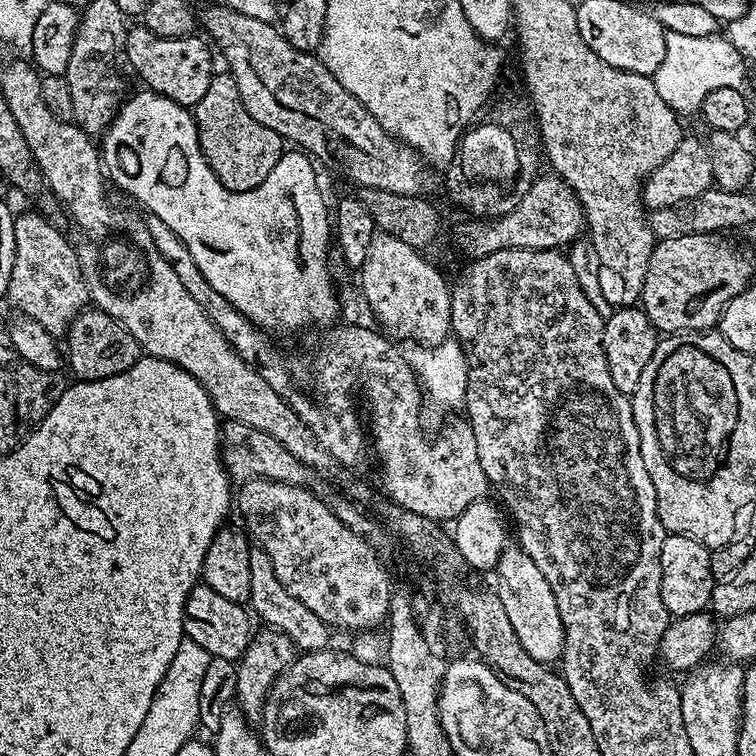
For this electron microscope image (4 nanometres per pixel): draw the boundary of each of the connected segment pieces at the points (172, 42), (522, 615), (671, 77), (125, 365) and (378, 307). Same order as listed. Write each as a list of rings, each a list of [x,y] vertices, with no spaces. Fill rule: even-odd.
[[[137,26],[133,32],[131,29],[127,33],[124,42],[127,67],[132,67],[140,75],[140,80],[144,83],[141,85],[145,89],[162,94],[183,108],[195,109],[196,104],[202,102],[202,94],[206,94],[214,75],[213,49],[207,43],[204,45],[198,37],[199,35],[193,34],[186,38],[162,38],[155,36],[148,28]]]
[[[505,550],[494,569],[495,594],[502,602],[502,610],[506,610],[506,618],[510,618],[510,626],[514,626],[522,650],[540,664],[555,665],[555,660],[557,663],[564,655],[564,627],[558,614],[558,602],[554,602],[554,590],[550,590],[550,582],[546,582],[542,570],[534,566],[524,551],[512,551]]]
[[[669,33],[666,44],[666,55],[659,70],[655,72],[653,80],[655,90],[661,95],[671,109],[680,116],[699,113],[700,106],[706,94],[723,87],[745,93],[748,78],[746,76],[746,59],[730,40],[720,36],[706,38],[691,38],[686,35]]]
[[[92,306],[80,313],[66,333],[66,364],[72,367],[72,372],[77,381],[81,380],[101,380],[102,378],[114,378],[114,374],[122,374],[130,370],[140,361],[142,349],[130,334],[110,314],[100,311]]]
[[[377,231],[371,238],[371,242],[367,248],[366,260],[364,260],[358,275],[360,275],[360,282],[362,284],[362,294],[375,318],[380,322],[379,327],[393,339],[410,340],[412,344],[421,347],[432,347],[434,345],[440,345],[444,340],[449,339],[451,335],[452,319],[450,318],[450,302],[452,301],[451,285],[449,281],[446,282],[443,274],[436,270],[424,257],[424,254],[417,248],[409,246],[406,242],[402,242],[401,239],[394,238],[393,235],[387,235],[382,231]]]

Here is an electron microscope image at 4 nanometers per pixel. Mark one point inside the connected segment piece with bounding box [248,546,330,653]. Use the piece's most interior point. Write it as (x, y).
(276, 608)

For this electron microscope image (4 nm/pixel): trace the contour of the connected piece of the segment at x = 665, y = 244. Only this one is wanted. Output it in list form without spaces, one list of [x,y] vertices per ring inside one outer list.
[[[692,235],[682,238],[657,239],[646,266],[642,307],[650,322],[660,334],[679,334],[682,332],[706,332],[715,329],[720,323],[724,307],[748,287],[752,276],[752,264],[740,252],[719,244],[718,239],[709,235]]]

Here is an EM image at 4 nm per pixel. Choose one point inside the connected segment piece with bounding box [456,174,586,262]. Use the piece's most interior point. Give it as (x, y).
(549, 215)

